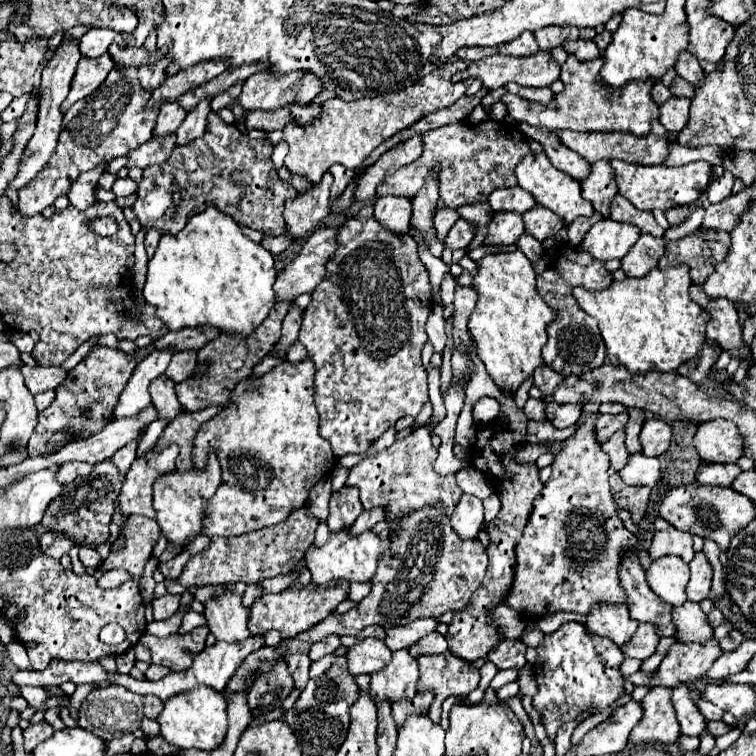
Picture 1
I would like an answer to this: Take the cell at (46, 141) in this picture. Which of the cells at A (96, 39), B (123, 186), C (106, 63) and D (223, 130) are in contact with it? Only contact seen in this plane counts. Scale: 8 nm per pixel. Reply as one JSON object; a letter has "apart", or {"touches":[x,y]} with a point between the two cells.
{"A":{"touches":[79,49]},"B":"apart","C":{"touches":[70,86]},"D":"apart"}

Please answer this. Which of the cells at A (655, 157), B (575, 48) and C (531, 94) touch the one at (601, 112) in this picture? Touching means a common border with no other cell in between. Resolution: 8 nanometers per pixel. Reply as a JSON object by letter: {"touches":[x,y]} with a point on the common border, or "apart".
{"A":{"touches":[601,132]},"B":{"touches":[583,60]},"C":{"touches":[531,100]}}

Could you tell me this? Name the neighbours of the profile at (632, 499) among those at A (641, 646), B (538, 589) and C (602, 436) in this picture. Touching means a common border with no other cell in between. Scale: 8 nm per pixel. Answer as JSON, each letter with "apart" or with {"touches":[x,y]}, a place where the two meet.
{"A":"apart","B":{"touches":[612,492]},"C":"apart"}

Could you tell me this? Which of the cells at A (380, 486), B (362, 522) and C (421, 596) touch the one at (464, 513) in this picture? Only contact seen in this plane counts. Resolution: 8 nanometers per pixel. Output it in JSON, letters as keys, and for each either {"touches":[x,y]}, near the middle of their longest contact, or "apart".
{"A":{"touches":[456,504]},"B":"apart","C":{"touches":[459,534]}}

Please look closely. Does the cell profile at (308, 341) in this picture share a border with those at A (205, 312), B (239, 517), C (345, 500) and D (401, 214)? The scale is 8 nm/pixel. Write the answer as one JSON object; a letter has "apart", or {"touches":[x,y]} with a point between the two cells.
{"A":"apart","B":{"touches":[317,409]},"C":"apart","D":{"touches":[384,226]}}

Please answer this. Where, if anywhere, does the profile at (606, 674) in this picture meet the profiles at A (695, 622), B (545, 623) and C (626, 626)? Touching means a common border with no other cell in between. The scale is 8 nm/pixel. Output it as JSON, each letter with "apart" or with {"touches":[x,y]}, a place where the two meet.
{"A":"apart","B":{"touches":[565,623]},"C":{"touches":[602,637]}}

